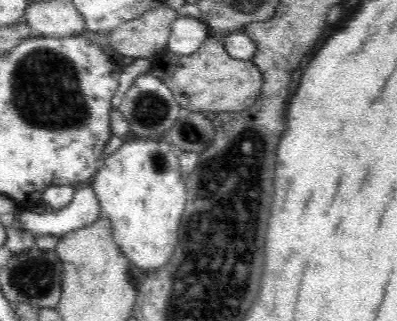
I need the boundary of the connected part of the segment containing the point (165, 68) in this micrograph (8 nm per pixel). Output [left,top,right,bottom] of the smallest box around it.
[150,37,263,112]

